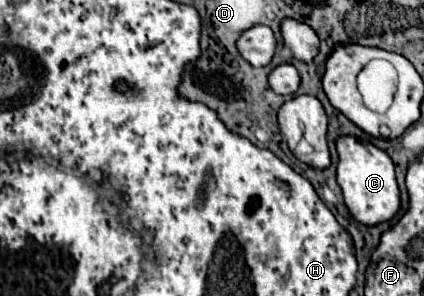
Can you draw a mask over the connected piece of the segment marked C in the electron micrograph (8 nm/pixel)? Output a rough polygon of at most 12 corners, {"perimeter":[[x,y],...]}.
{"perimeter":[[337,140],[337,182],[365,226],[393,220],[401,196],[391,158]]}

